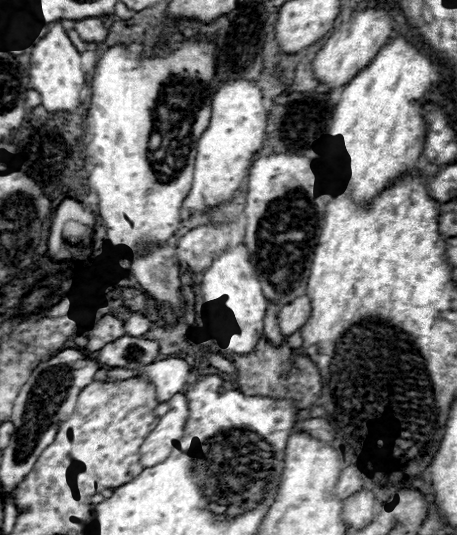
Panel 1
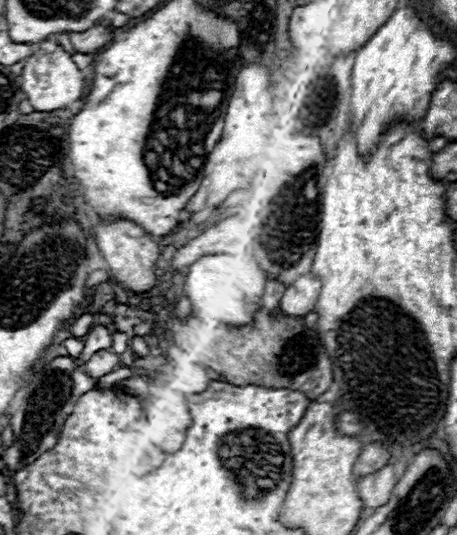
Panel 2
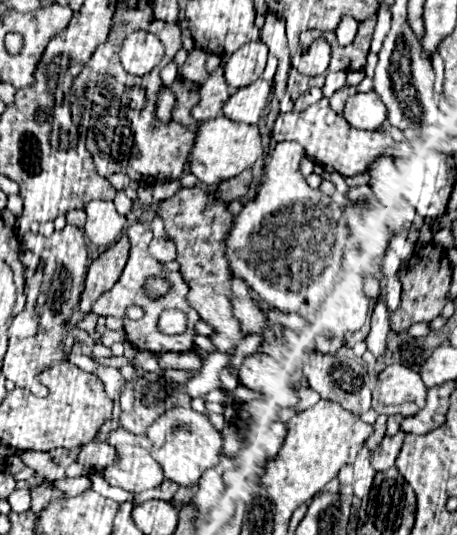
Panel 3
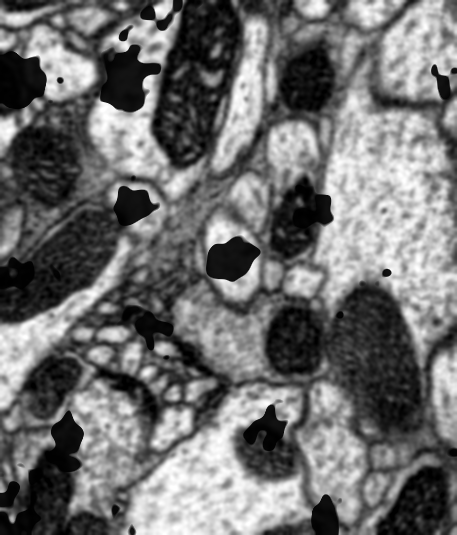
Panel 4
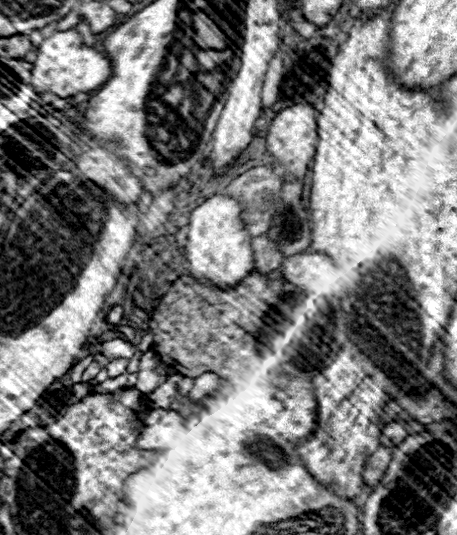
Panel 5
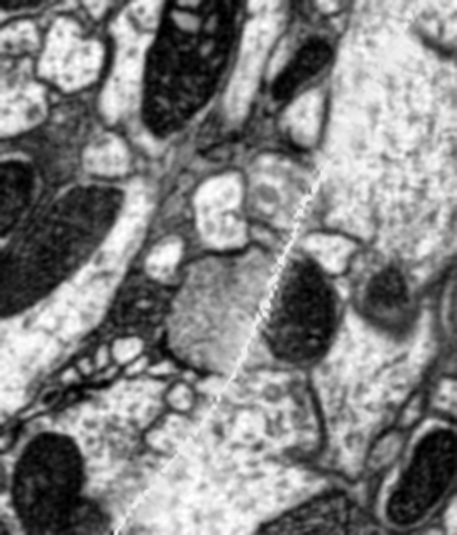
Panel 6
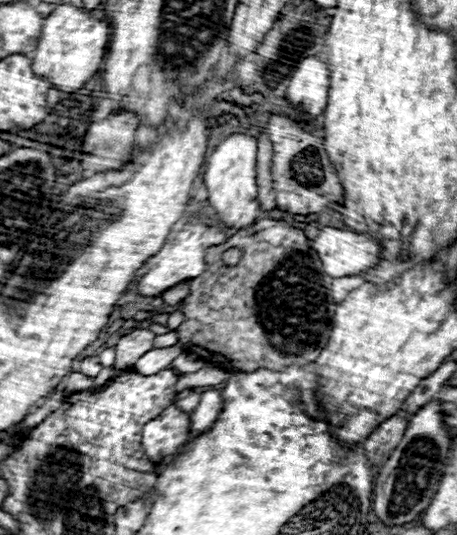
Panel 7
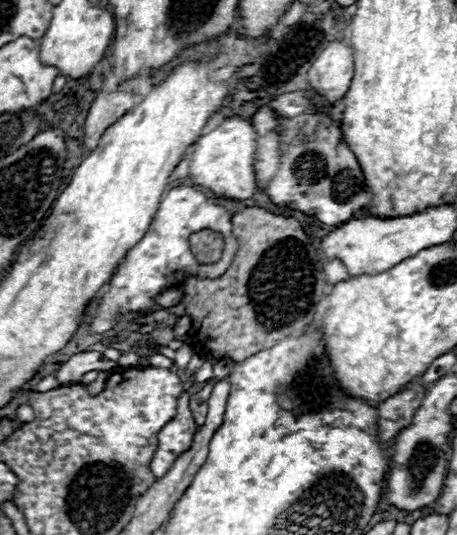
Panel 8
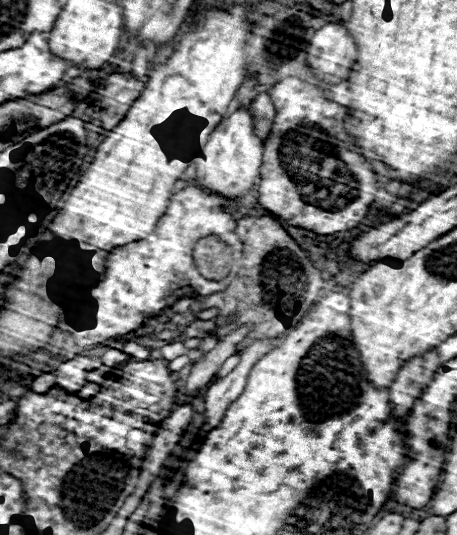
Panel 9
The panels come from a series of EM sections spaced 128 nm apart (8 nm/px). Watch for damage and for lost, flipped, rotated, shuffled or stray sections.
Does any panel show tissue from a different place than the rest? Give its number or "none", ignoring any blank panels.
3

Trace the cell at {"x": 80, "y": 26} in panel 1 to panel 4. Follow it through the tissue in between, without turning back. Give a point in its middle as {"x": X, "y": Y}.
{"x": 88, "y": 19}

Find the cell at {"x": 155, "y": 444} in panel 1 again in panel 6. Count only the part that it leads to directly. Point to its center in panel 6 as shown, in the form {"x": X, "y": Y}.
{"x": 176, "y": 430}

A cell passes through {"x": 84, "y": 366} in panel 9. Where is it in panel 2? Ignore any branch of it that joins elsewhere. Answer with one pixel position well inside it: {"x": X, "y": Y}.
{"x": 102, "y": 362}

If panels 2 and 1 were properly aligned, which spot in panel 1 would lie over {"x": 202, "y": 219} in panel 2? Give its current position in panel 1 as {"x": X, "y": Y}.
{"x": 200, "y": 198}

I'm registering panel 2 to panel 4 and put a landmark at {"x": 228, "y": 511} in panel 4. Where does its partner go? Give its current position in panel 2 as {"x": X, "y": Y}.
{"x": 226, "y": 511}

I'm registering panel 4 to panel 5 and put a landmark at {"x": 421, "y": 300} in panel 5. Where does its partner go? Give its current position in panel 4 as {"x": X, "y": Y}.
{"x": 404, "y": 310}

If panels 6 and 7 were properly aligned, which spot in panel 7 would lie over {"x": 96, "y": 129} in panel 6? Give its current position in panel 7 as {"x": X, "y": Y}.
{"x": 96, "y": 131}

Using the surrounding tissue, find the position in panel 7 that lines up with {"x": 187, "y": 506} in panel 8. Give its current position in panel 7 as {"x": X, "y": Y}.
{"x": 166, "y": 509}

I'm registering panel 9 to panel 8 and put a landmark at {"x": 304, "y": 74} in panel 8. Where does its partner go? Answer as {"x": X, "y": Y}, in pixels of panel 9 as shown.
{"x": 297, "y": 75}

